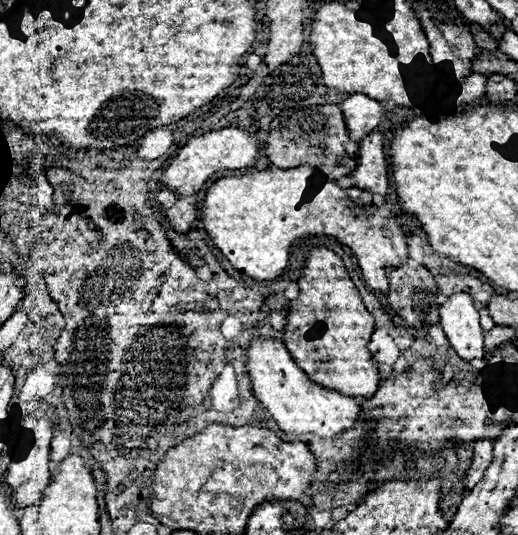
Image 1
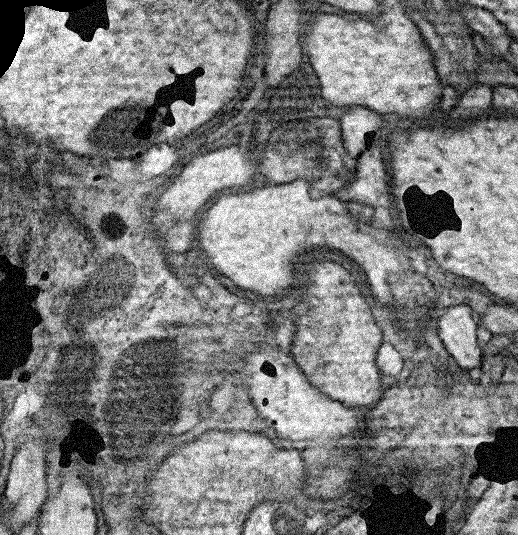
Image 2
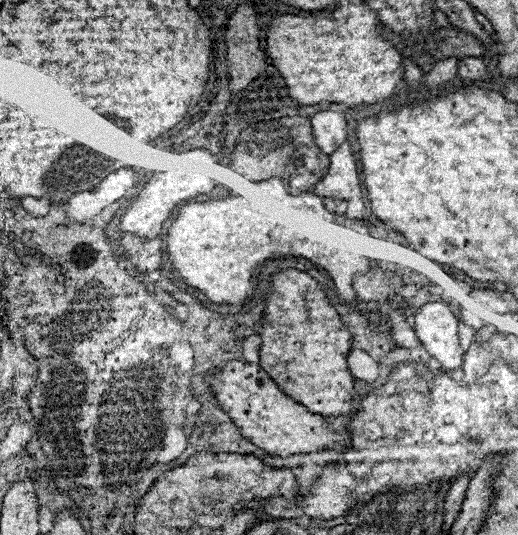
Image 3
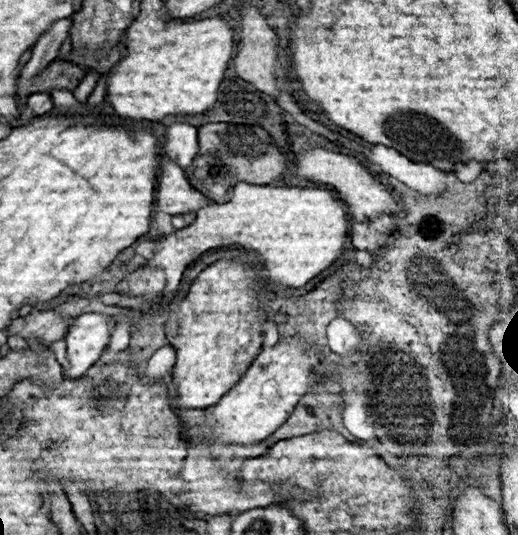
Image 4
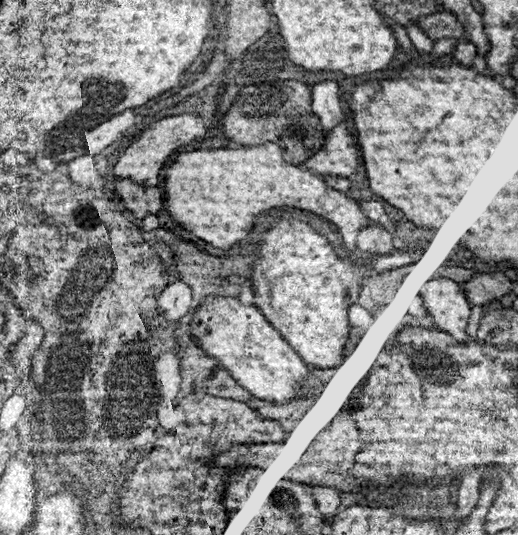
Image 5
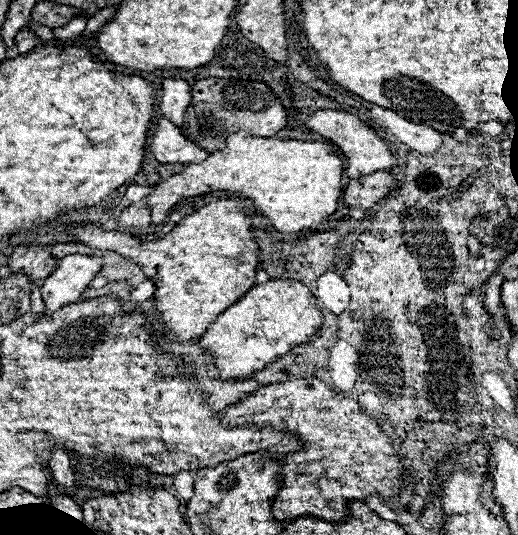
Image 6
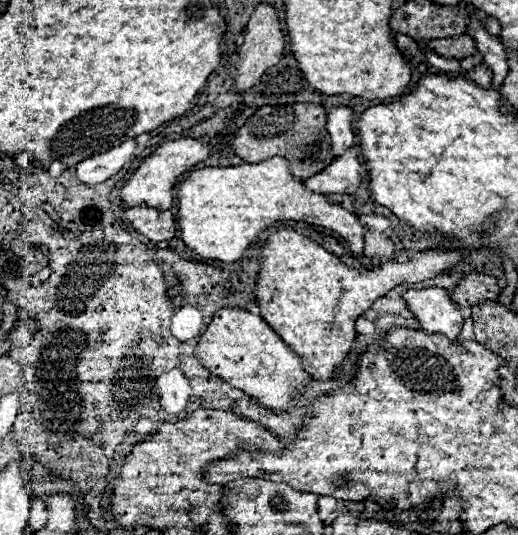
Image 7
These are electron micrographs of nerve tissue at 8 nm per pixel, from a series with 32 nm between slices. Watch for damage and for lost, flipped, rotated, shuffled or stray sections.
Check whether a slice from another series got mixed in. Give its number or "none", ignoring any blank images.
none

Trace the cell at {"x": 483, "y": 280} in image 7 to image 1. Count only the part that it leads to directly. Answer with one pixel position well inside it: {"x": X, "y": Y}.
{"x": 506, "y": 313}

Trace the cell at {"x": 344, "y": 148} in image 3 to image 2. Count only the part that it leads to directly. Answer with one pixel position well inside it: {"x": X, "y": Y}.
{"x": 369, "y": 188}

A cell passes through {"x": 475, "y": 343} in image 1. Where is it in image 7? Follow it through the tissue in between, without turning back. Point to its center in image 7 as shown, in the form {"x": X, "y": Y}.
{"x": 435, "y": 310}

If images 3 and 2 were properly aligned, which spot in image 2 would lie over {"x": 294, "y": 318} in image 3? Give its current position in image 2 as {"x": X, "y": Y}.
{"x": 330, "y": 308}

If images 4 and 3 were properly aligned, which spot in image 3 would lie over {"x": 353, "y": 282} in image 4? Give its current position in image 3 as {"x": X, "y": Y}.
{"x": 163, "y": 302}

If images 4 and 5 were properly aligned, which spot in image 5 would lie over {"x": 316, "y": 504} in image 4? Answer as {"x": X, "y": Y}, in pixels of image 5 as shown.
{"x": 213, "y": 470}

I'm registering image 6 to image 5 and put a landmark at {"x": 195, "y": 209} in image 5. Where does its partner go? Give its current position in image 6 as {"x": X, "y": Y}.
{"x": 310, "y": 198}

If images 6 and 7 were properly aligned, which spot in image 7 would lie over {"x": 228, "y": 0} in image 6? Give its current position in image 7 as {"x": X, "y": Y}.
{"x": 295, "y": 23}

